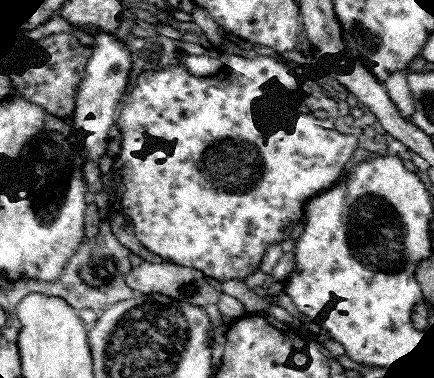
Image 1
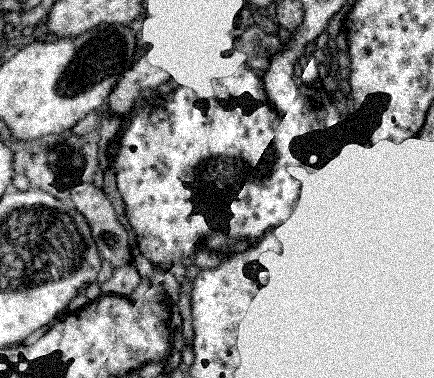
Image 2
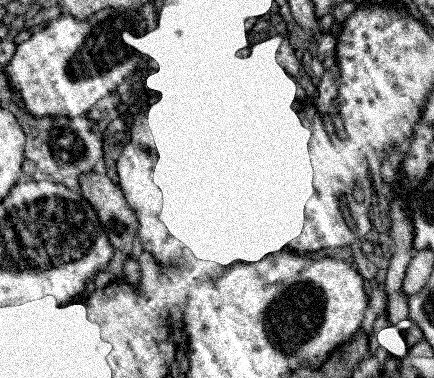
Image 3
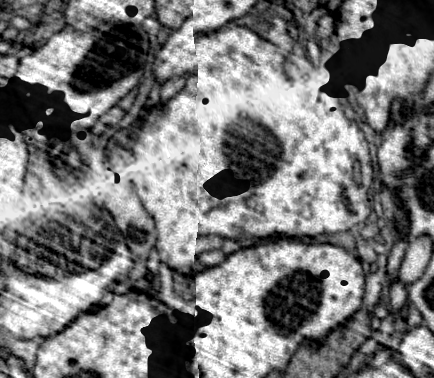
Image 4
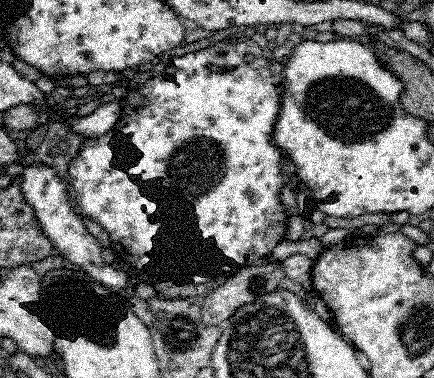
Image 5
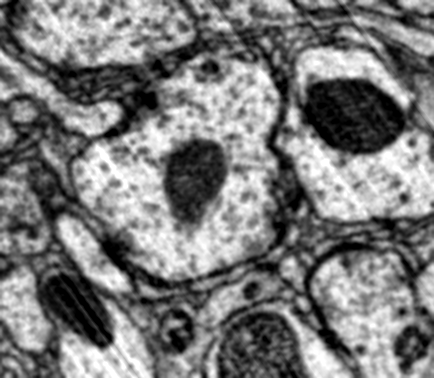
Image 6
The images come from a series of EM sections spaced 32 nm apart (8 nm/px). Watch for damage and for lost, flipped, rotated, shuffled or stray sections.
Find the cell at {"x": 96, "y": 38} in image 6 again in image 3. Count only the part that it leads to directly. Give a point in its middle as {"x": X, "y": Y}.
{"x": 390, "y": 62}

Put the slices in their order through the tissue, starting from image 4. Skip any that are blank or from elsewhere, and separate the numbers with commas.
4, 3, 1, 5, 2, 6

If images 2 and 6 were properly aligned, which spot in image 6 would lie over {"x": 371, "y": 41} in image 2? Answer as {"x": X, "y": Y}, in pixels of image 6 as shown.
{"x": 84, "y": 45}

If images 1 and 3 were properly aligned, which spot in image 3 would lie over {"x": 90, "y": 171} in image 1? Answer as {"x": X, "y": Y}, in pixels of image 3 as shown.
{"x": 135, "y": 74}

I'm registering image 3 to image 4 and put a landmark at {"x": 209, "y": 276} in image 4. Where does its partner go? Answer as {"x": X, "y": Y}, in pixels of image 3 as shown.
{"x": 209, "y": 290}

